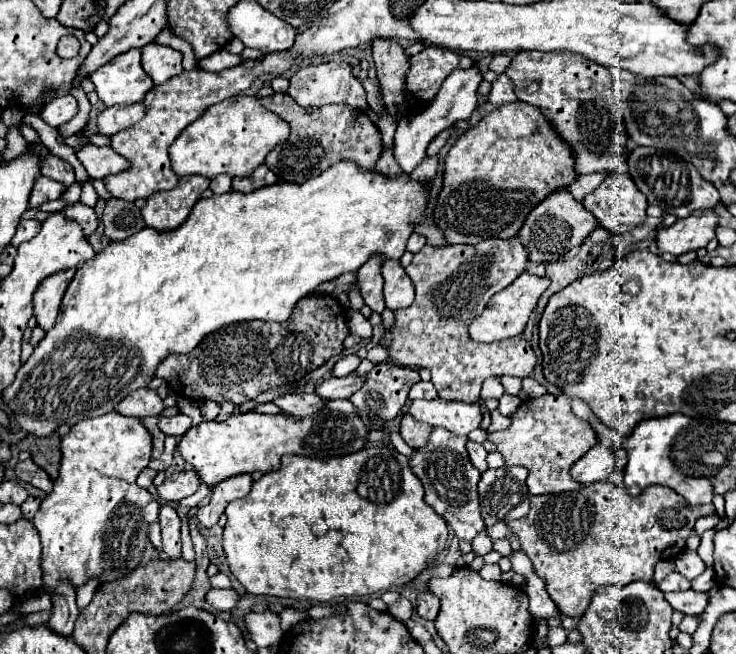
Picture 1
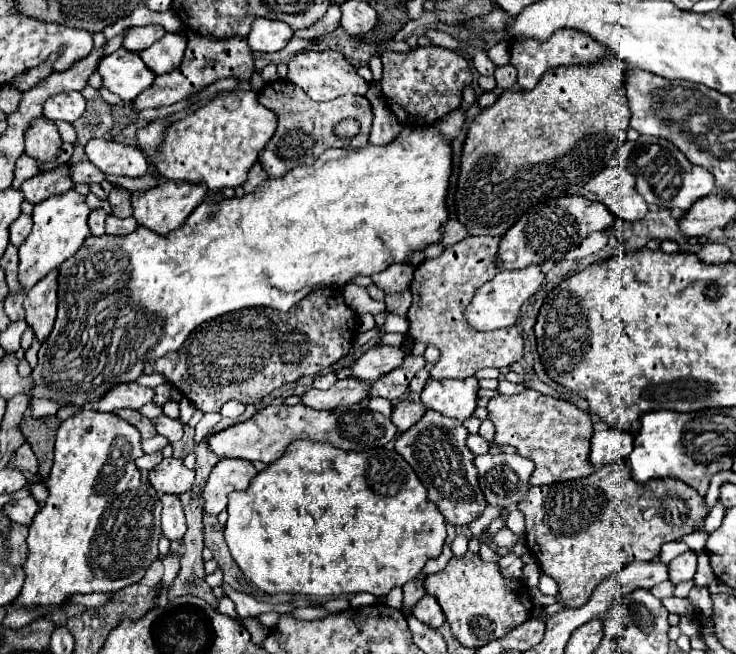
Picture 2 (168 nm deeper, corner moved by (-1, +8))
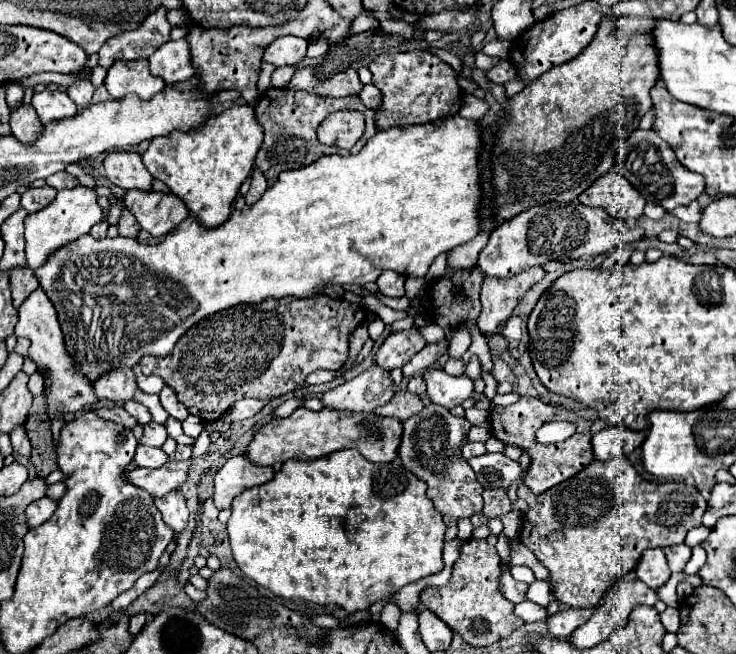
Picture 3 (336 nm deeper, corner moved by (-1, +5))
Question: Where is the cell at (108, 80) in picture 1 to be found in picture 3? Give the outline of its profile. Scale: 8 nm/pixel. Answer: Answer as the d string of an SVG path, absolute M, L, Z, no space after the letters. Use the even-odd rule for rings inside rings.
M148 59L136 61L118 61L108 69L104 81L108 93L114 99L122 99L124 95L138 95L140 99L150 99L152 95L164 89L164 79L154 77L148 69Z

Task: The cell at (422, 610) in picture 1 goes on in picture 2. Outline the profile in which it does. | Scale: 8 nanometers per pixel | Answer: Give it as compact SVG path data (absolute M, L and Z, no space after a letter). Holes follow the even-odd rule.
M424 594L422 600L416 604L414 612L412 612L420 622L426 622L432 628L438 628L444 622L444 614L440 604L436 602L436 598L432 594Z

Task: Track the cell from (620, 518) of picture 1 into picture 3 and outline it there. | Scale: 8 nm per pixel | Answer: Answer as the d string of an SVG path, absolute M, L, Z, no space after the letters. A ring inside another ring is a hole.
M614 457L612 461L594 459L580 473L538 497L530 493L526 485L520 485L518 497L530 505L530 511L522 517L518 537L550 571L556 599L574 609L598 607L604 593L636 567L644 549L682 543L692 527L702 525L702 515L706 511L706 499L696 487L684 483L646 481L628 457Z

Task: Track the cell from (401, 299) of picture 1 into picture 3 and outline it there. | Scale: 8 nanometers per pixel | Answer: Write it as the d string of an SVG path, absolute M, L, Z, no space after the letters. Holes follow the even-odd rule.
M384 271L376 279L380 293L386 297L402 297L404 295L404 277L396 271Z

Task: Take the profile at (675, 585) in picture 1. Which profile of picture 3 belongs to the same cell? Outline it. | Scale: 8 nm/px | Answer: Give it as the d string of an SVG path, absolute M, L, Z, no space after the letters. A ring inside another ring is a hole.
M564 607L560 613L548 617L548 631L554 637L568 637L570 633L574 633L576 627L580 627L580 623L588 621L592 613L594 613L594 609Z

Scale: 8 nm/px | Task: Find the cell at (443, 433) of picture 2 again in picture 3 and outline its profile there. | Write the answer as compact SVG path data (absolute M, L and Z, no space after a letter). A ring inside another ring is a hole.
M428 405L416 417L404 421L404 435L400 445L402 465L428 485L428 499L444 517L454 523L462 517L472 517L474 513L482 511L484 489L476 481L476 475L472 473L468 461L460 457L468 429L470 423L466 417L454 417L440 405Z

